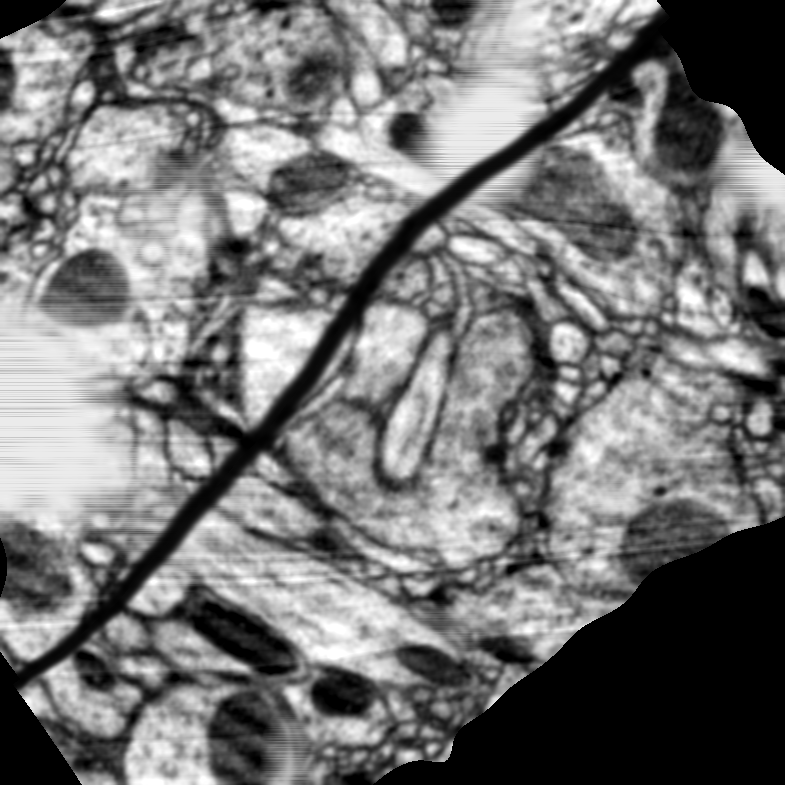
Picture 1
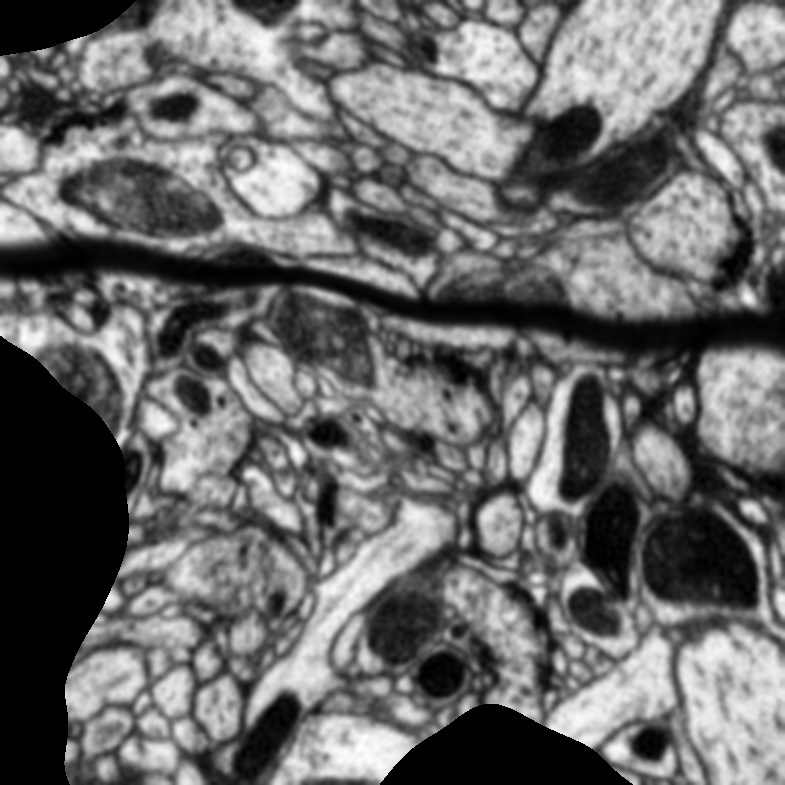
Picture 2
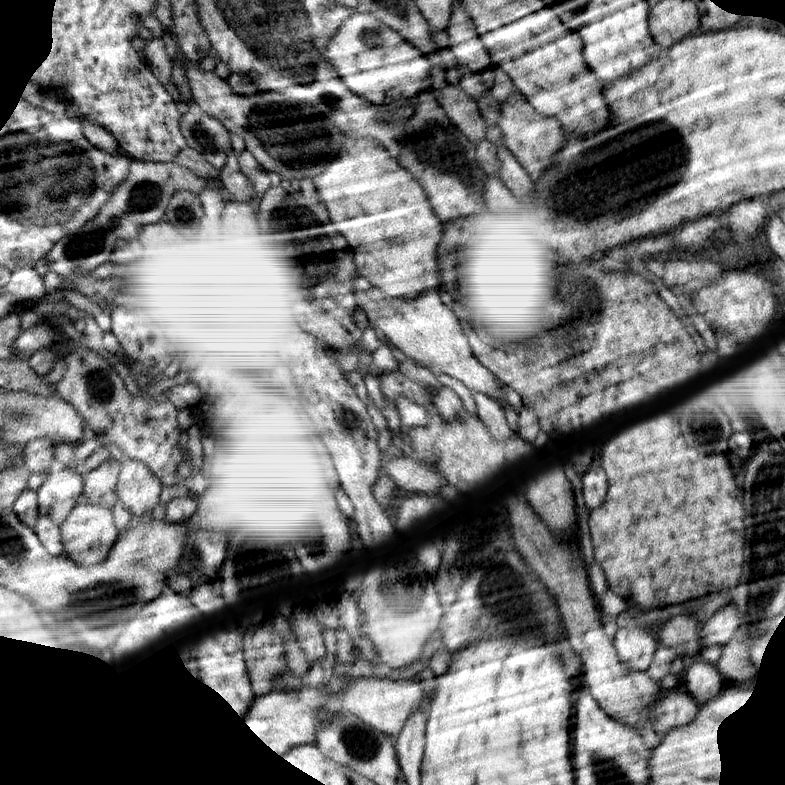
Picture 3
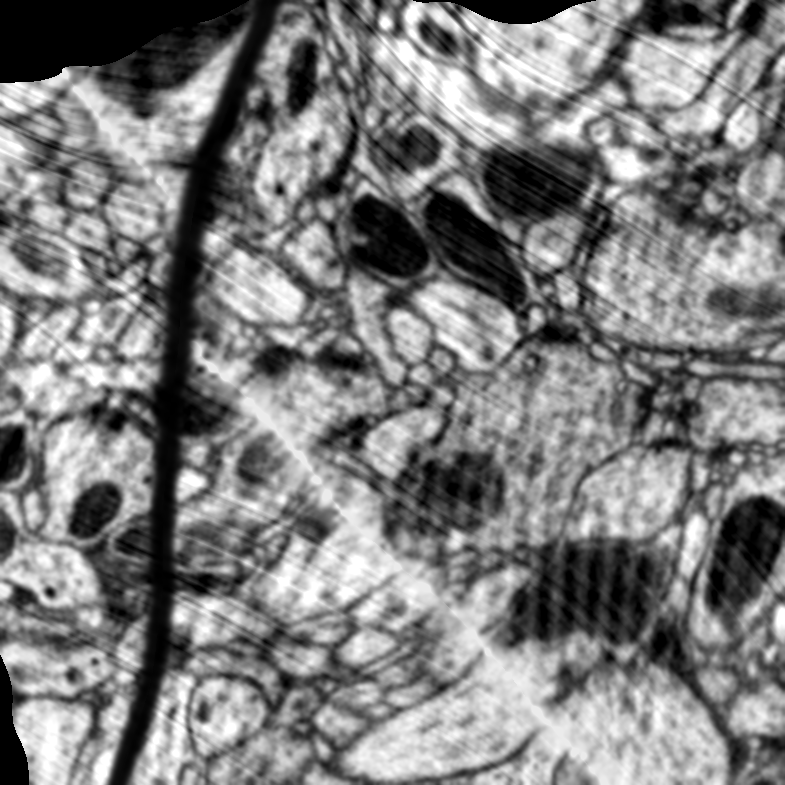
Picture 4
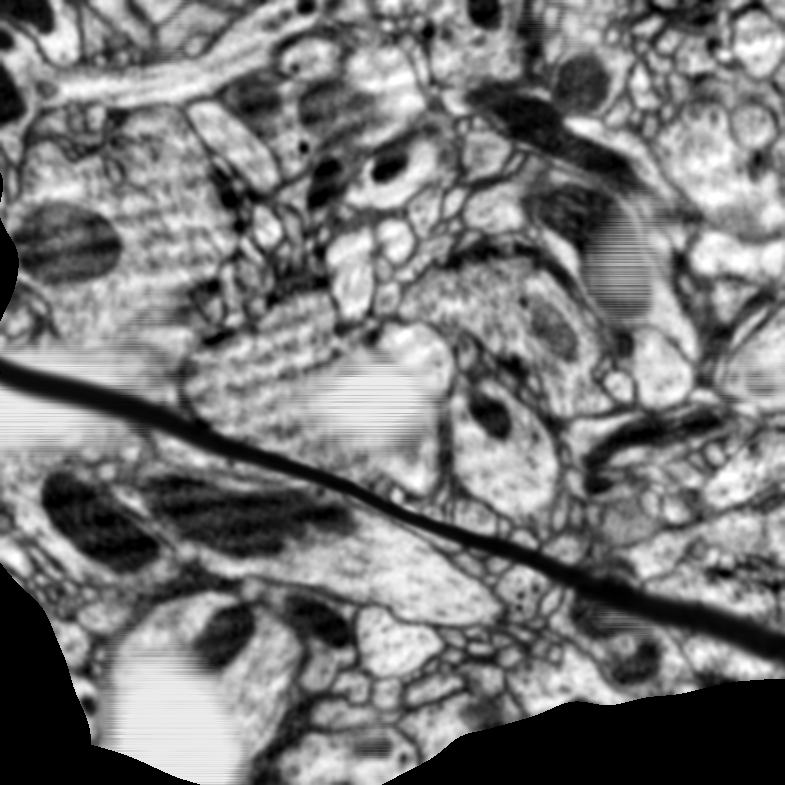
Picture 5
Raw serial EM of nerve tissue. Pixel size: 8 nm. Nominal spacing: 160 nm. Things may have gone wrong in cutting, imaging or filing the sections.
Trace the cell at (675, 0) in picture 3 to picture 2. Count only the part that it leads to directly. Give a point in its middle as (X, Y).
(538, 27)

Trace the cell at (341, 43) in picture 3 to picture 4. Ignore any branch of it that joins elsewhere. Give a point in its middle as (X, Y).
(226, 712)

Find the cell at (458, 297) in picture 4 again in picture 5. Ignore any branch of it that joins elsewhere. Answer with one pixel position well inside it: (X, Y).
(351, 282)

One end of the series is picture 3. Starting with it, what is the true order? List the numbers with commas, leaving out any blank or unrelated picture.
3, 2, 4, 5, 1

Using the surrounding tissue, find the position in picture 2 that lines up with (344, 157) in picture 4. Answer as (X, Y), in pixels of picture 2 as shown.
(541, 611)

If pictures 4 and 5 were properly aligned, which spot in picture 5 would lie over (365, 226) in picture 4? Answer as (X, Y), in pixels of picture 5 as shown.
(427, 143)

